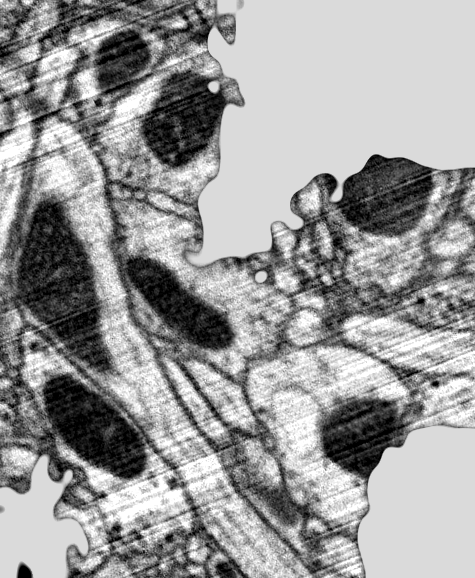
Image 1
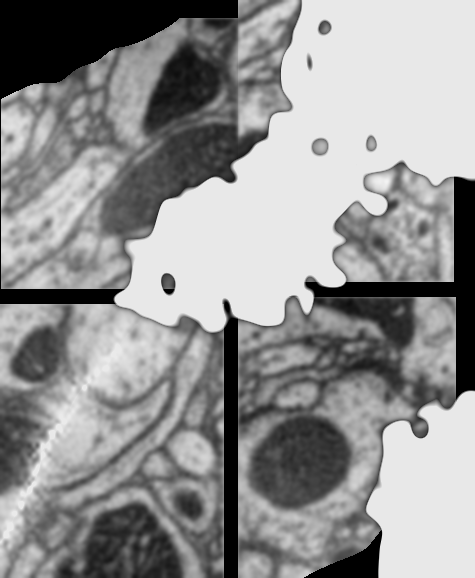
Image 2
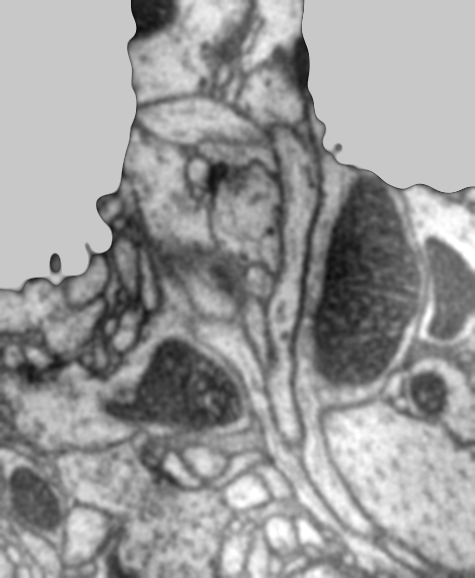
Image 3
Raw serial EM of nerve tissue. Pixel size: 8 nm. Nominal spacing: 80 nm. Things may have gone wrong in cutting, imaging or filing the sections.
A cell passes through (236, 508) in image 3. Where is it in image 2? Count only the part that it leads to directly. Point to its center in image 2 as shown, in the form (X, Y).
(191, 451)

